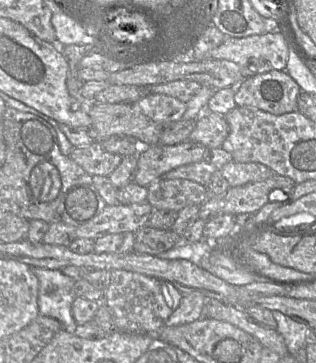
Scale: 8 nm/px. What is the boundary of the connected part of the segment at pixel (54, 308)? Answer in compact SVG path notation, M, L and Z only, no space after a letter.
M32 268L39 280L39 315L58 320L62 327L74 333L77 323L73 318L71 306L75 300L73 285L76 280L61 270Z

